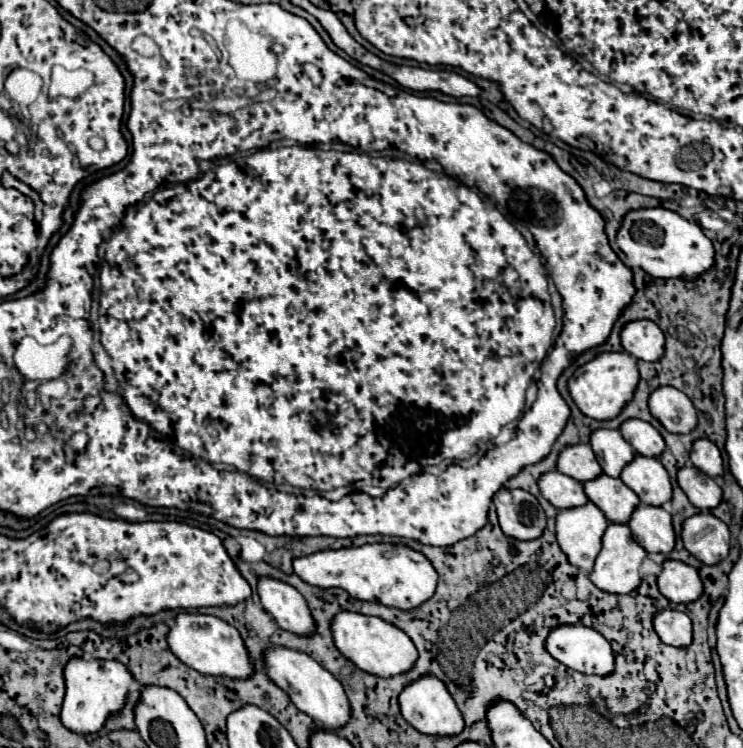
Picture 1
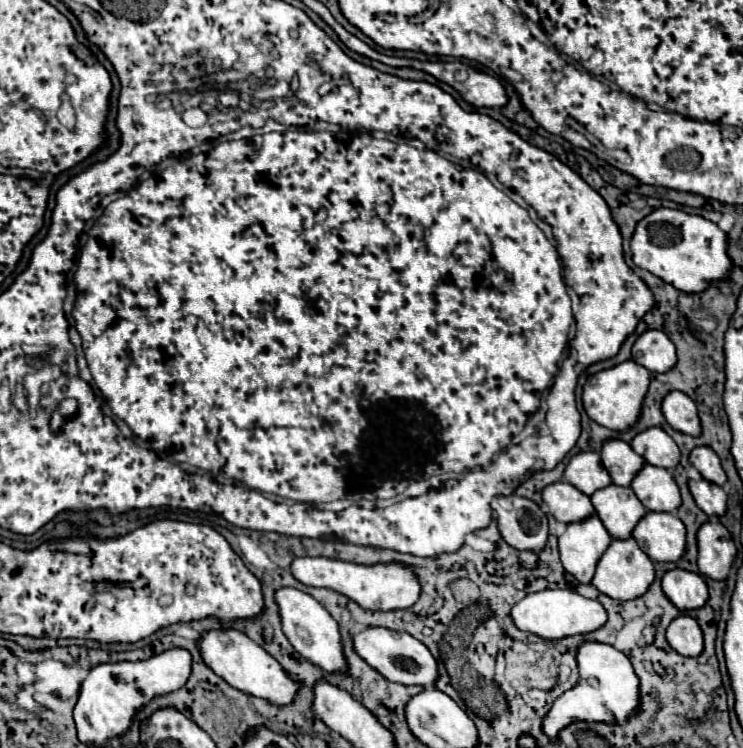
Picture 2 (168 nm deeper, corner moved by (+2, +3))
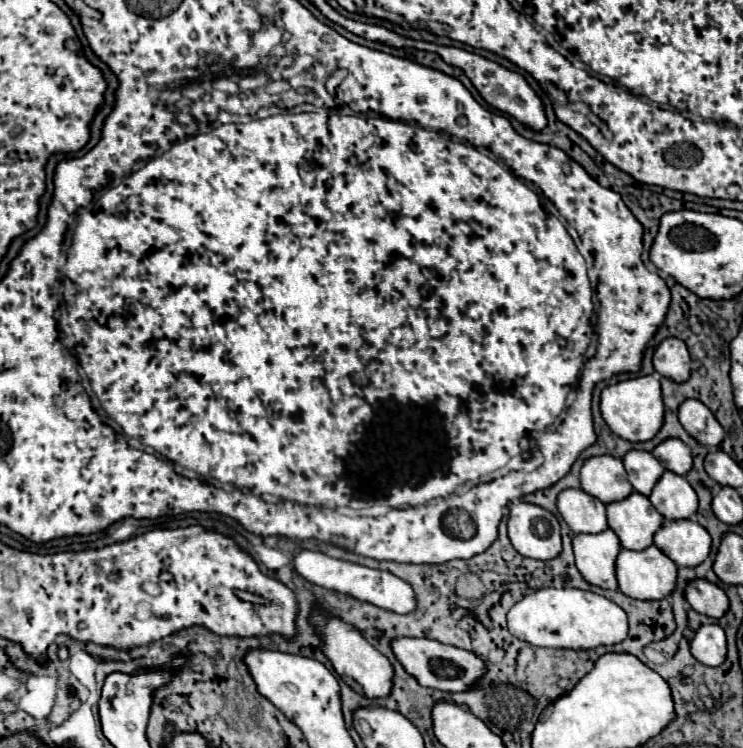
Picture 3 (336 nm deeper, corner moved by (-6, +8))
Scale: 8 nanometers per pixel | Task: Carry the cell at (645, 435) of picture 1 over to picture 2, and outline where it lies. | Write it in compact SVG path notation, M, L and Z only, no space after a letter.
M645 429L637 433L631 441L631 447L647 463L665 469L673 469L681 457L675 441L663 429Z

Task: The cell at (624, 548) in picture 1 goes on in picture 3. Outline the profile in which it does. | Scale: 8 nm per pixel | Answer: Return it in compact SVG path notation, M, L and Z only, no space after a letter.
M649 546L647 550L641 552L621 550L617 556L617 580L619 580L619 590L625 596L639 600L665 600L675 590L677 564L655 546Z

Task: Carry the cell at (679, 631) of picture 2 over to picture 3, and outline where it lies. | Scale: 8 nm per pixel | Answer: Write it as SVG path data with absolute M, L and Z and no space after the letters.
M711 624L711 626L701 626L693 640L691 640L691 654L701 662L711 668L721 666L725 656L727 656L727 638L725 632Z

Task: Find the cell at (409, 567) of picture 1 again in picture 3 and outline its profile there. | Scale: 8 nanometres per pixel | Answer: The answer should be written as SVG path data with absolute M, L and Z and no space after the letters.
M311 550L299 552L295 556L293 564L295 564L295 570L305 580L309 580L311 584L317 584L317 586L323 586L327 590L335 590L335 592L353 596L357 600L369 602L373 606L379 606L383 610L391 610L391 612L397 612L397 614L409 614L409 612L415 610L415 592L413 592L413 588L405 580L397 578L391 572L365 568L365 566L359 566L359 564L353 564L353 562L337 560L337 558L331 558L323 552L311 552Z

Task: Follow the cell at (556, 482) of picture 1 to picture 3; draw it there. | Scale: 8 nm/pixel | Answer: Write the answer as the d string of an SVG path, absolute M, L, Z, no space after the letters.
M563 490L559 494L557 508L575 534L599 534L609 528L605 504L583 490Z

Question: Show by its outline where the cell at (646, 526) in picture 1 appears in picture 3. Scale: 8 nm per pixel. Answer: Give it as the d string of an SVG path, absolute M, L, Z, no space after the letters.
M667 520L655 534L655 546L677 566L695 568L709 556L711 536L695 520Z

